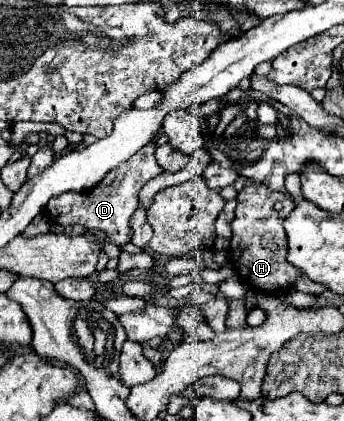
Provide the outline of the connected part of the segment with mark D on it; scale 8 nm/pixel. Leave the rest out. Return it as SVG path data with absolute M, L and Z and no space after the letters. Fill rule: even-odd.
M146 145L136 155L132 155L126 163L122 163L110 171L104 177L104 181L100 181L94 189L80 191L80 193L68 191L60 197L54 197L48 201L46 211L62 227L80 223L80 225L88 227L90 231L104 231L108 235L110 243L114 243L116 247L122 247L122 245L130 243L130 239L132 239L132 229L130 229L128 221L130 221L132 213L136 211L140 189L144 187L144 183L148 183L150 179L154 179L160 173L164 173L164 169L154 161L154 145Z

